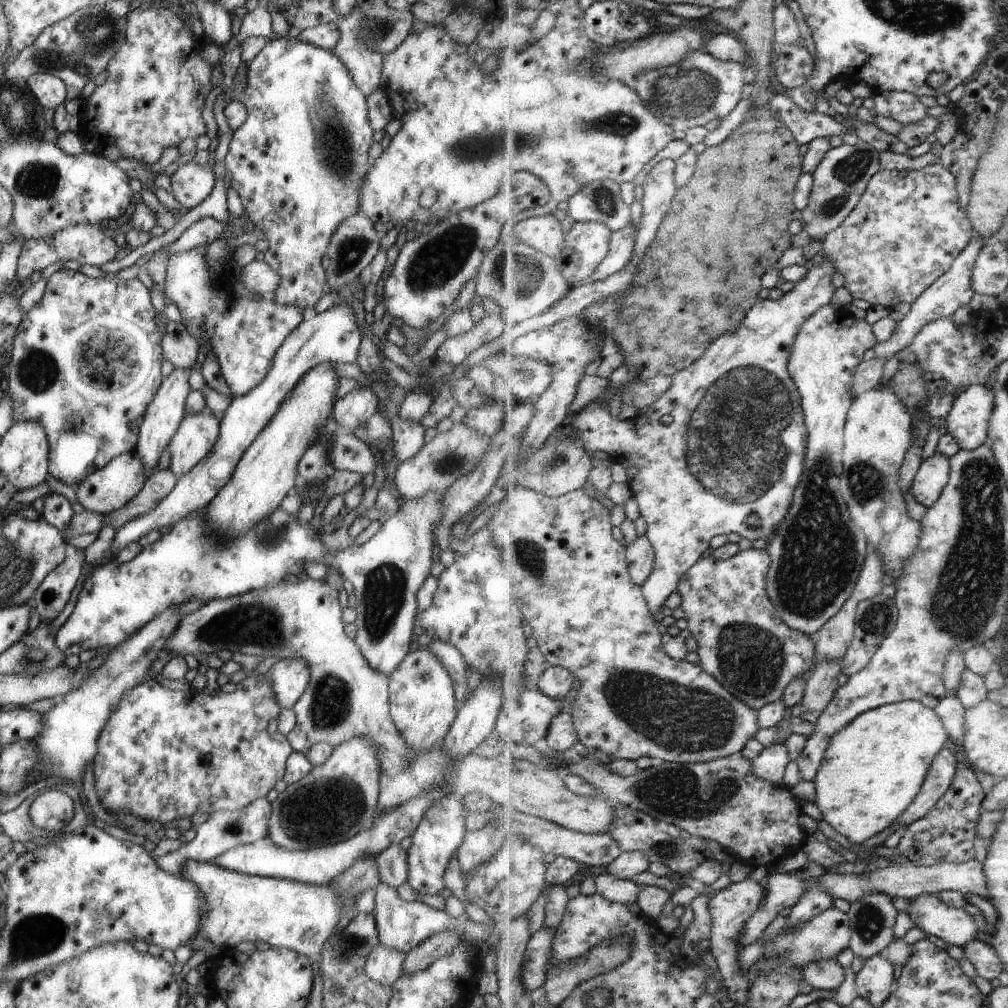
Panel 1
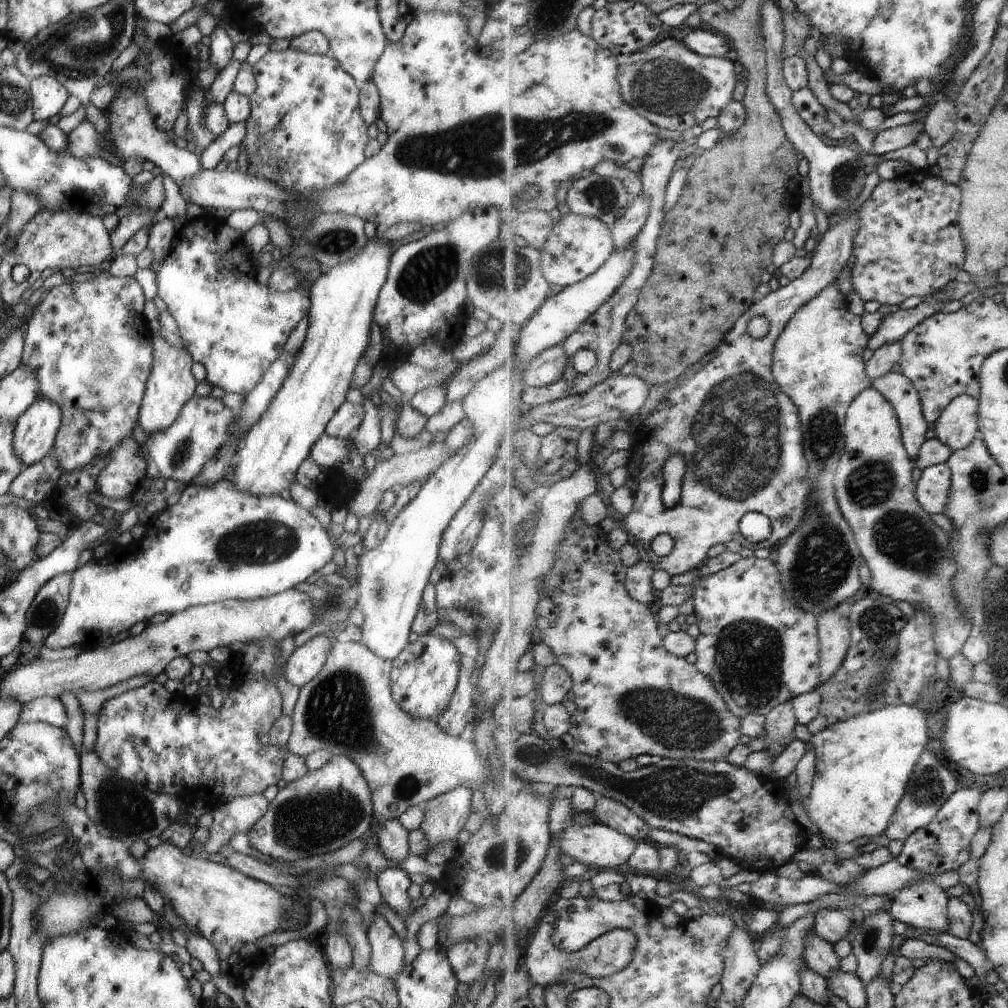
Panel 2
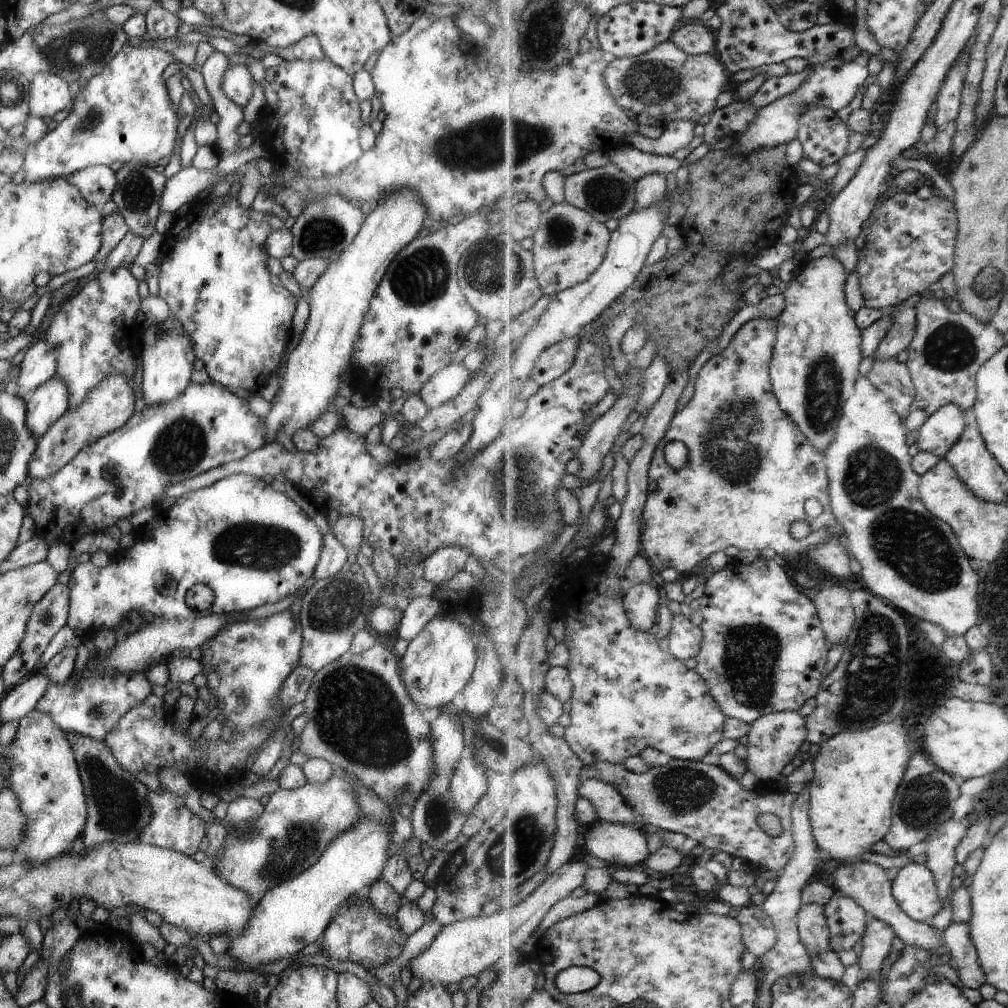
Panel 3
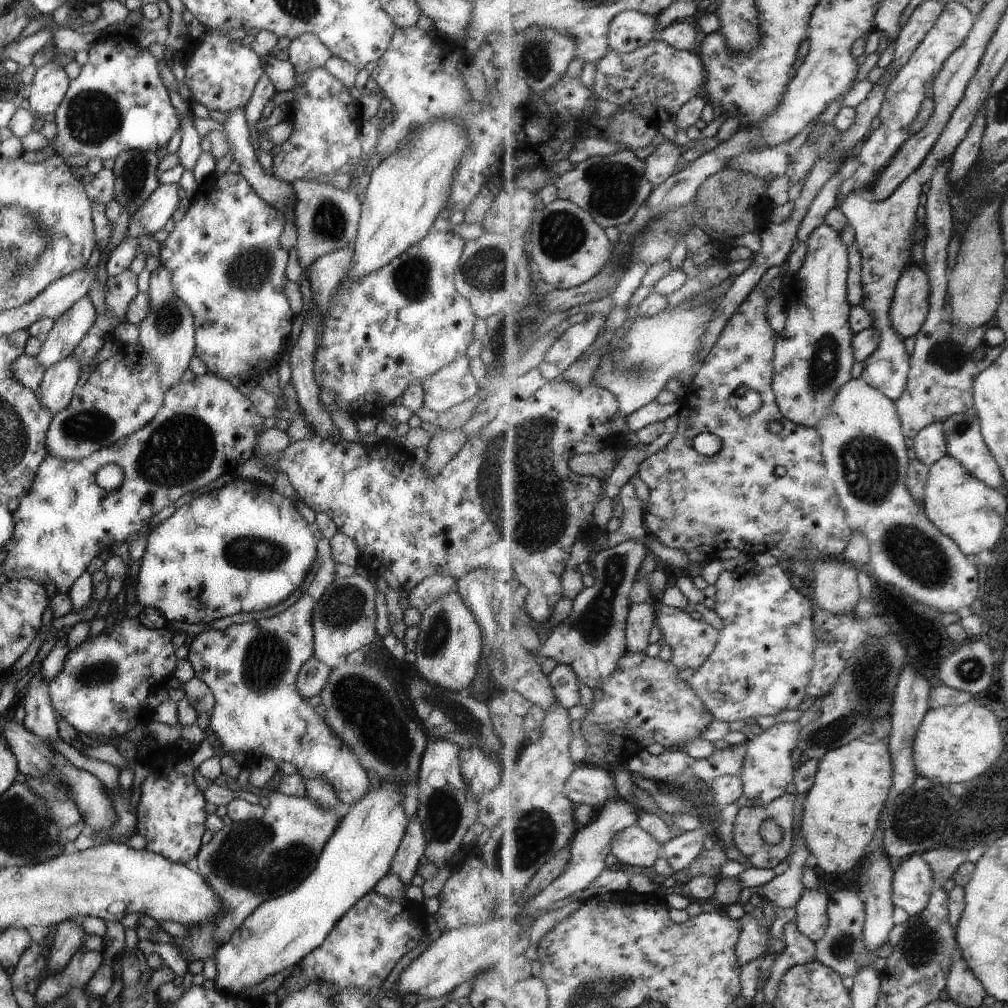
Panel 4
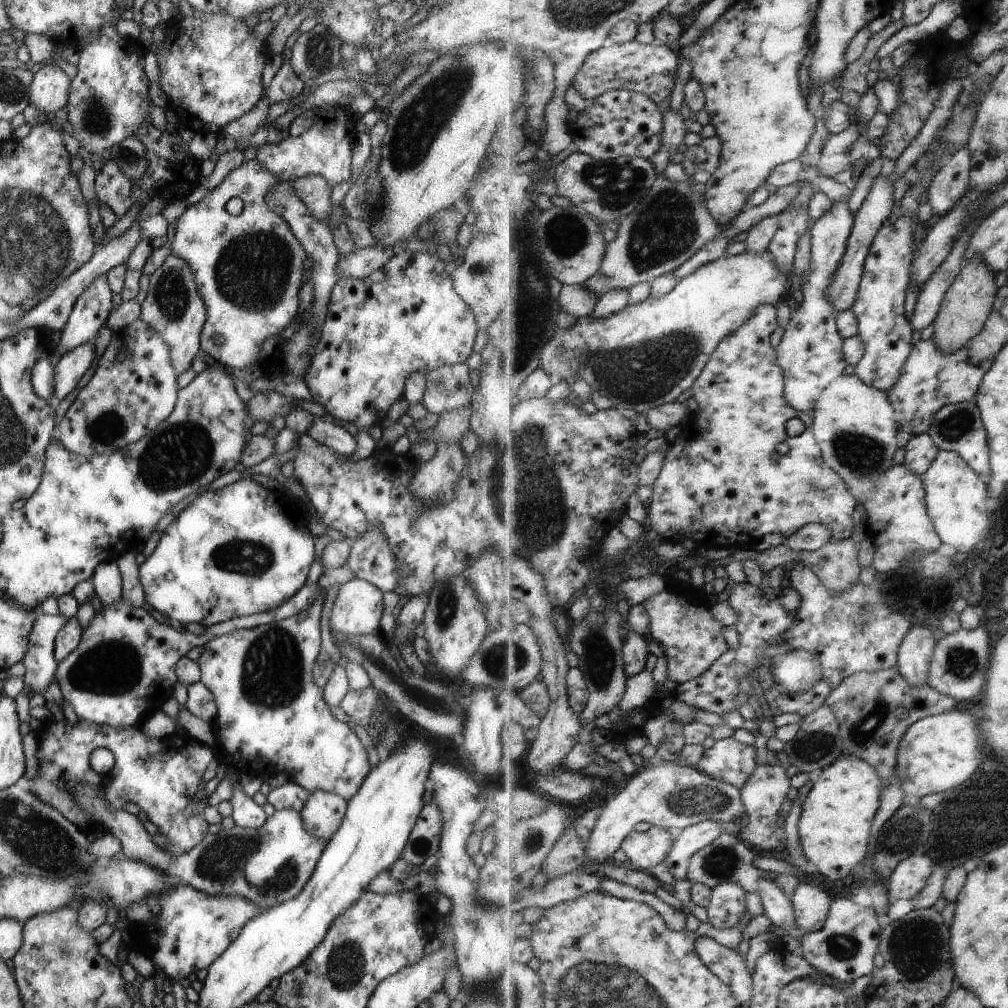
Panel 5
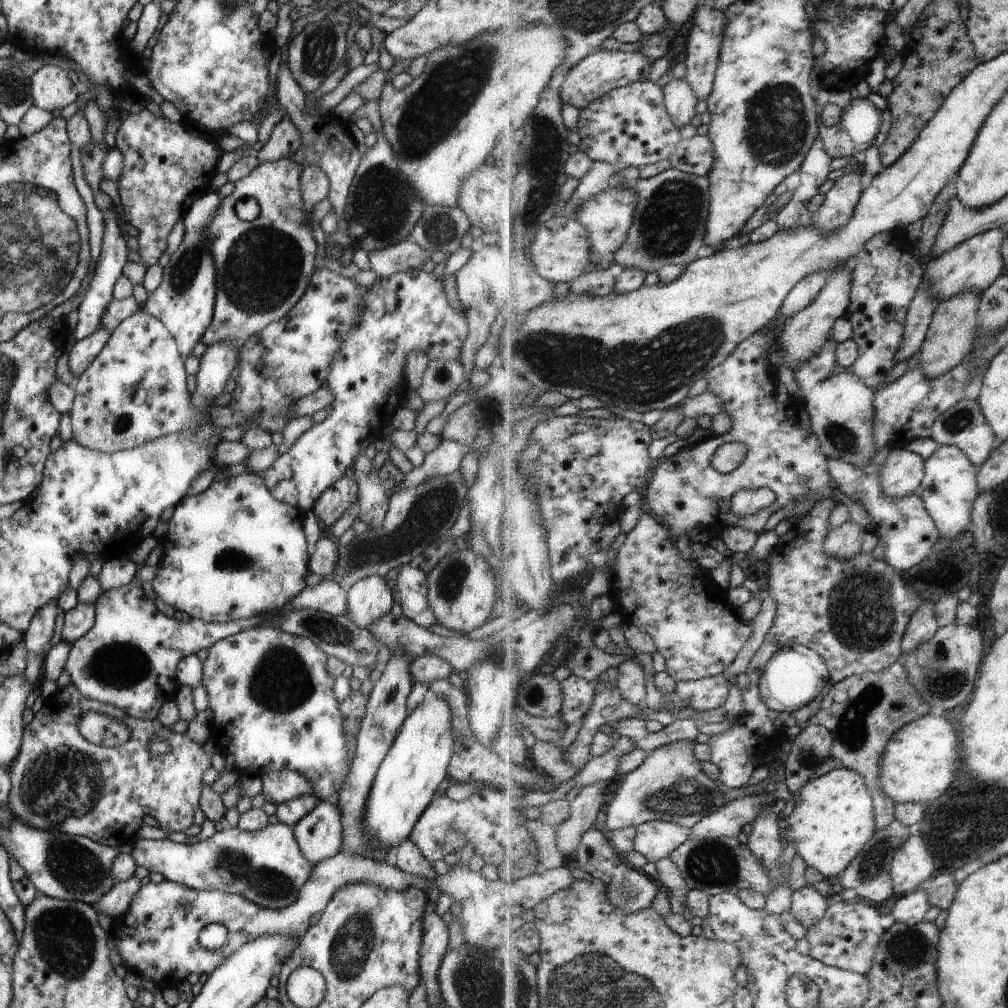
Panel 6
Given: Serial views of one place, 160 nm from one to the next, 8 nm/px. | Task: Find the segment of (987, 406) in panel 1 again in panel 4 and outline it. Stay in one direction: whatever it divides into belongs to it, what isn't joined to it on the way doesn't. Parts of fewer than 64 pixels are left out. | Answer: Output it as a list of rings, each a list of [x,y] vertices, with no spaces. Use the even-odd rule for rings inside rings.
[[[943,423],[927,426],[914,440],[915,457],[931,467],[948,455],[947,436]]]

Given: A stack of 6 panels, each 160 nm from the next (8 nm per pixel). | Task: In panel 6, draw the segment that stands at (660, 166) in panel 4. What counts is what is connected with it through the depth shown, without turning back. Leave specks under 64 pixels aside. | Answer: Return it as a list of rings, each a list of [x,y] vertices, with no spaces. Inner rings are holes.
[[[674,77],[664,86],[666,107],[673,122],[681,128],[695,116],[698,96],[688,80]]]

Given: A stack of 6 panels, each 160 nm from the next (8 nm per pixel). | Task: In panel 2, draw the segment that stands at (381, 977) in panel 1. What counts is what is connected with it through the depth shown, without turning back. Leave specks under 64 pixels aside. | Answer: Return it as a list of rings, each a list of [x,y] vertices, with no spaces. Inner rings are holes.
[[[373,913],[373,920],[365,936],[369,942],[367,971],[383,978],[395,978],[404,966],[403,946],[381,914]]]

